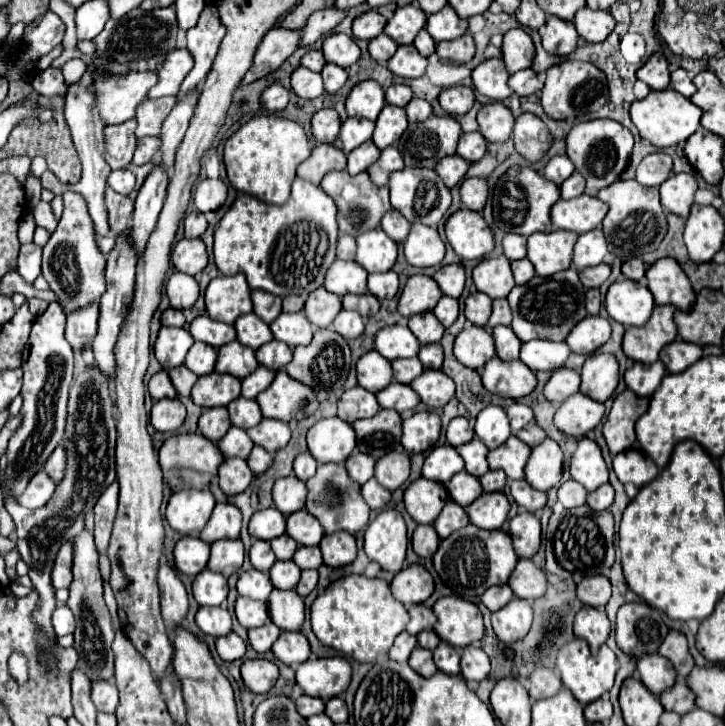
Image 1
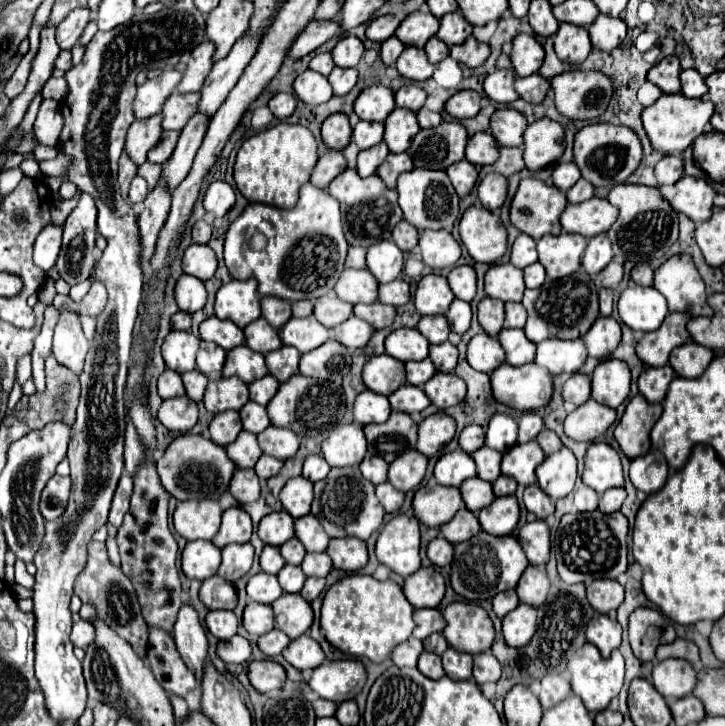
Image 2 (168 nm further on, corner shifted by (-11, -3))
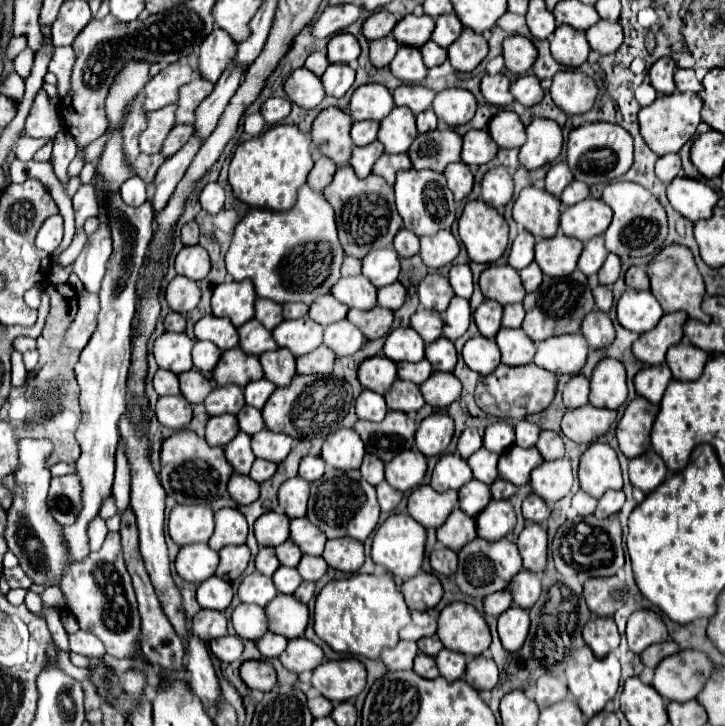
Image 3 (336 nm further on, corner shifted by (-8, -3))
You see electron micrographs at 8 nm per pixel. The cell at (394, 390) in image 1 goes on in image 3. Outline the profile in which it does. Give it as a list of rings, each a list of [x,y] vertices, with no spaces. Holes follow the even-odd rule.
[[[396,380],[392,388],[384,394],[386,404],[390,410],[402,410],[402,412],[416,412],[424,406],[424,398],[420,394],[420,388],[412,382]]]

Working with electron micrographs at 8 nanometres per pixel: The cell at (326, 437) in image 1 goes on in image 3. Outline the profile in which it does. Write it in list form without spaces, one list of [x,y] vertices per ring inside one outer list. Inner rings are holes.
[[[340,428],[324,440],[322,460],[338,470],[360,468],[364,456],[364,444],[352,428]]]

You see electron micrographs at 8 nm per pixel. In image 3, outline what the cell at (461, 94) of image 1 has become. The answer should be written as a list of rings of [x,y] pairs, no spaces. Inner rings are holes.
[[[448,88],[448,90],[442,90],[436,94],[432,108],[434,108],[438,120],[442,120],[450,128],[454,128],[454,126],[466,124],[474,118],[476,98],[468,90]]]

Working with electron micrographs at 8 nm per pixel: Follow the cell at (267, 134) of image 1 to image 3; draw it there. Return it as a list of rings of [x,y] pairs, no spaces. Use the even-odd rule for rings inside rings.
[[[278,124],[236,148],[228,170],[228,182],[234,196],[252,208],[290,210],[296,204],[296,190],[306,184],[312,164],[310,136],[300,132],[296,126]]]

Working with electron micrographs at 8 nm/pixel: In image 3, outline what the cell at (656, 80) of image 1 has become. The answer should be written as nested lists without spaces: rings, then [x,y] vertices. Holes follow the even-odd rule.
[[[664,56],[664,58],[660,58],[658,62],[652,64],[650,82],[652,82],[652,86],[656,88],[658,94],[672,94],[676,90],[674,72],[676,72],[676,64],[668,56]]]

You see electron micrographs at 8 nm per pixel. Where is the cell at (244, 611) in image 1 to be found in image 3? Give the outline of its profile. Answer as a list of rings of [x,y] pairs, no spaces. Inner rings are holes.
[[[240,604],[232,612],[232,624],[240,638],[248,638],[254,642],[268,632],[268,620],[264,608],[256,604]]]

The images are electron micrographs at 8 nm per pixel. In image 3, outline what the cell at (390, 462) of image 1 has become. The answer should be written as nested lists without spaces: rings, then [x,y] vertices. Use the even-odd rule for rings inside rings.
[[[418,450],[400,452],[400,456],[392,458],[392,462],[386,464],[386,482],[400,492],[420,486],[424,474],[426,474],[426,458]]]

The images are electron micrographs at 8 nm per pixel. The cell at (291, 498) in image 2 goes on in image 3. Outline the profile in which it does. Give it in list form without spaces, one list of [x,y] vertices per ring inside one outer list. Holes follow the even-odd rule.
[[[300,476],[286,480],[278,492],[278,508],[292,520],[306,514],[306,502],[310,494],[310,484]]]

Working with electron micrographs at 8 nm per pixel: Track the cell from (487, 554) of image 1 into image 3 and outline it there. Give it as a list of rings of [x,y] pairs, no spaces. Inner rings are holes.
[[[476,538],[468,542],[460,552],[458,552],[458,570],[454,574],[454,580],[458,588],[472,598],[486,598],[488,594],[494,594],[498,590],[508,588],[510,580],[522,570],[522,556],[516,548],[516,544],[508,538],[488,542],[482,538]]]

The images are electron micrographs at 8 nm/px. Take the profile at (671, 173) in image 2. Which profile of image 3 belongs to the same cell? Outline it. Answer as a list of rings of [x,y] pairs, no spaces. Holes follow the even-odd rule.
[[[666,154],[666,156],[658,158],[656,176],[664,184],[670,184],[678,174],[682,174],[682,164],[680,164],[680,156],[678,154]]]

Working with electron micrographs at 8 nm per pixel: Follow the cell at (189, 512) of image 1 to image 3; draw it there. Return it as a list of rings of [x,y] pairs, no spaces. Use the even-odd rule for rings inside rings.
[[[176,504],[172,508],[168,520],[168,534],[178,546],[208,542],[212,532],[214,532],[214,512],[210,506]]]

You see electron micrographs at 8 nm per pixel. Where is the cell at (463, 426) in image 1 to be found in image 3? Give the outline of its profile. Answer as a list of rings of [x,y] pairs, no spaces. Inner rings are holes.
[[[468,428],[460,438],[458,438],[458,454],[466,460],[470,454],[474,454],[482,446],[482,436],[478,434],[476,428]]]

